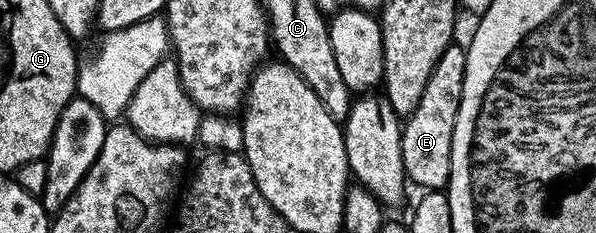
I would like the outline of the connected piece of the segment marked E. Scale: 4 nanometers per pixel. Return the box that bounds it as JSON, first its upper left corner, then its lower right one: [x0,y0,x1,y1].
[401,44,465,191]

